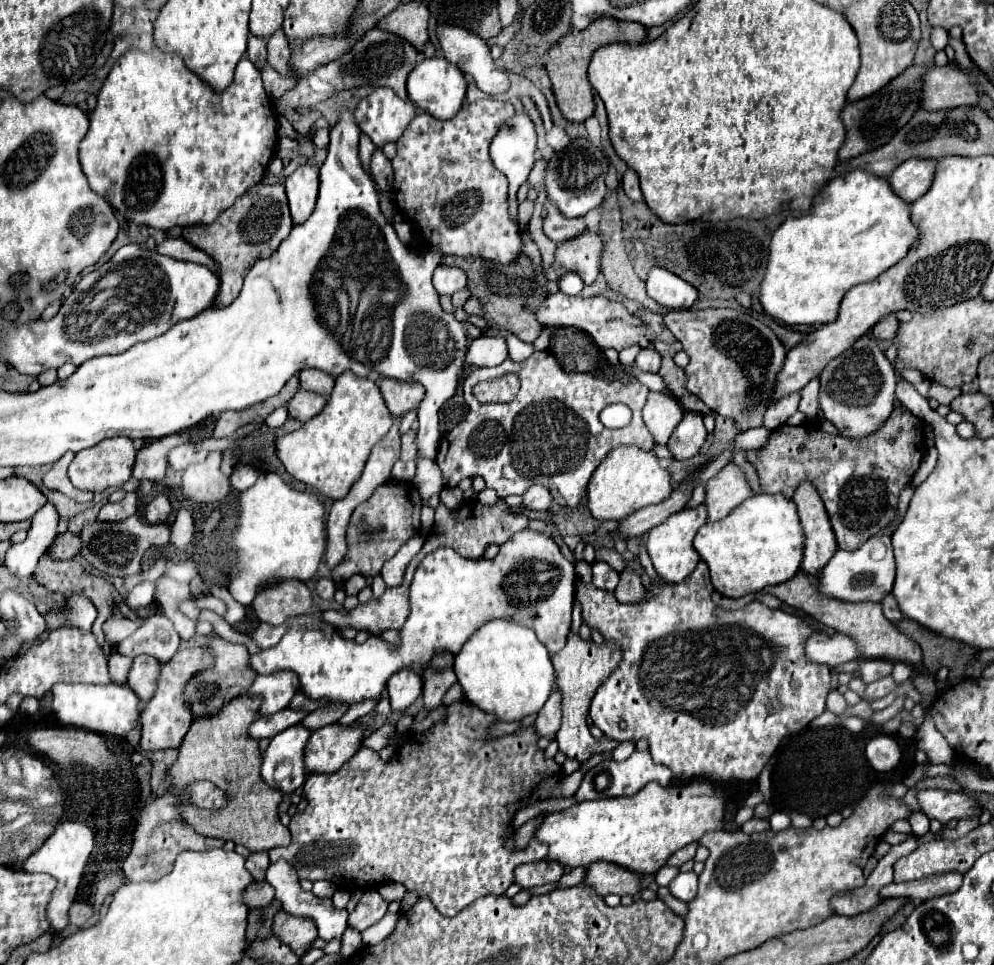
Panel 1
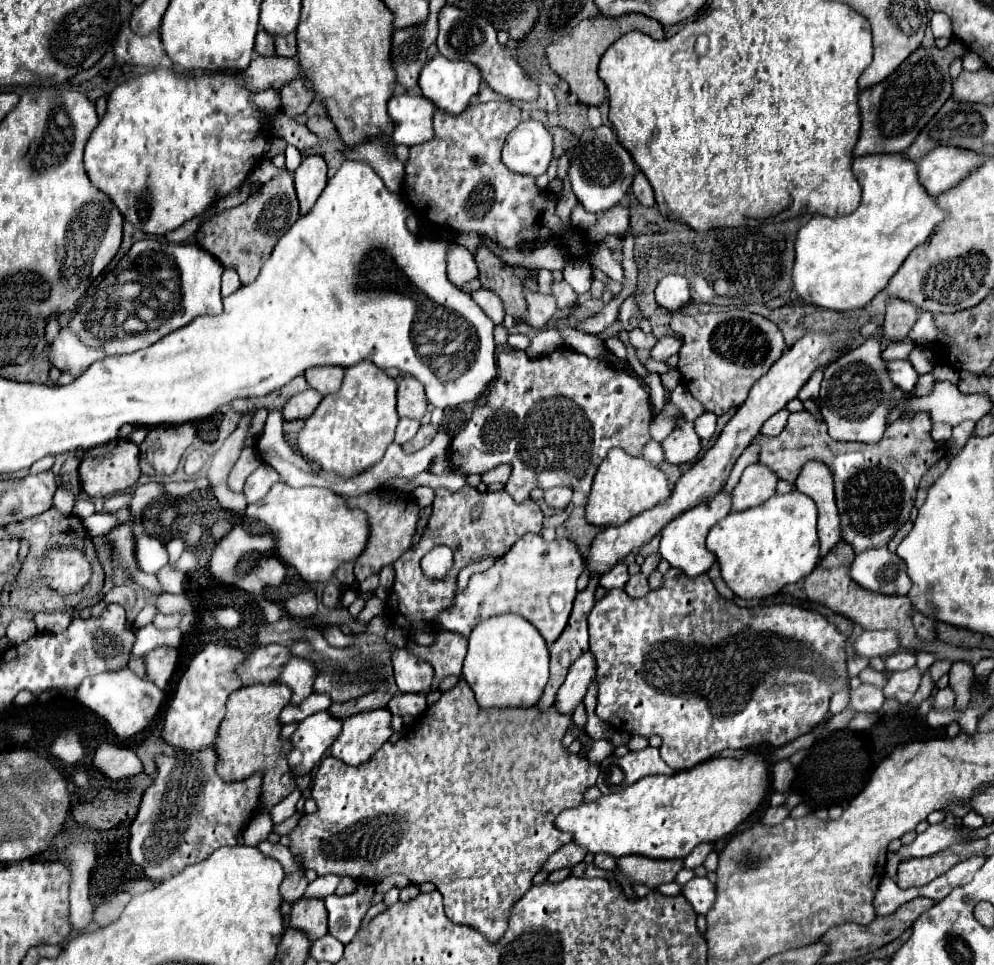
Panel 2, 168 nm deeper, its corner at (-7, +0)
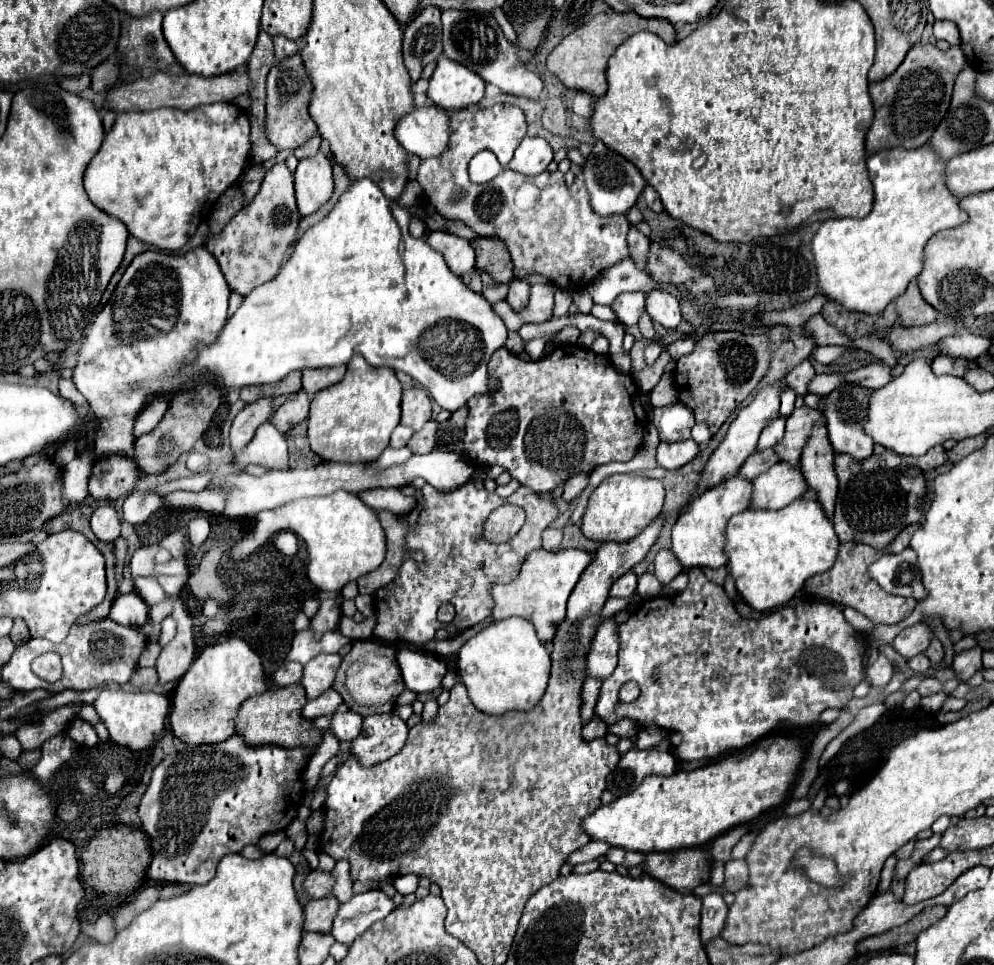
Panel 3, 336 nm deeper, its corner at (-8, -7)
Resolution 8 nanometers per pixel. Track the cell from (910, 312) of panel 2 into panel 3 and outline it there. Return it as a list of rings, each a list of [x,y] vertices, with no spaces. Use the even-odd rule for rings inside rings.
[[[911,280],[907,290],[897,298],[899,318],[905,326],[925,326],[937,318],[935,308],[921,296],[917,280]]]

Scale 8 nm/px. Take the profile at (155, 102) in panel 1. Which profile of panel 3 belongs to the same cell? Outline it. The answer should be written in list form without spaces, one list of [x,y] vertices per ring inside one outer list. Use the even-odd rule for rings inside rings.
[[[209,104],[181,112],[161,108],[151,112],[123,112],[85,172],[89,200],[109,216],[121,220],[141,242],[161,250],[179,250],[207,218],[217,198],[241,178],[249,156],[249,118],[233,104]]]

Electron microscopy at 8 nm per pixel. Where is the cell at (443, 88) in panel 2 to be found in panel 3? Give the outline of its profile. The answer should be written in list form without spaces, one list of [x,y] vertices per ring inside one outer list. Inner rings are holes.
[[[441,56],[437,60],[437,68],[429,80],[427,96],[429,100],[443,108],[465,108],[477,104],[485,94],[485,82],[481,76],[465,68],[463,64]]]

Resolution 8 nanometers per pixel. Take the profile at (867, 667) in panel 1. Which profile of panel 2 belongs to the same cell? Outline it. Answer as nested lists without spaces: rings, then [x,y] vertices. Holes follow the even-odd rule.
[[[900,649],[898,653],[892,653],[890,657],[884,659],[886,663],[886,671],[894,673],[894,671],[902,671],[902,669],[910,669],[916,663],[916,655],[912,651],[904,651]]]

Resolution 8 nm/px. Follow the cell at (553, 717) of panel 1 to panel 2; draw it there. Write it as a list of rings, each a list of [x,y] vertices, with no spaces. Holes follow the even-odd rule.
[[[586,651],[584,655],[580,655],[572,663],[572,667],[566,675],[566,681],[558,689],[558,695],[556,695],[556,701],[554,701],[558,713],[562,713],[562,715],[574,713],[576,705],[584,699],[586,689],[588,689],[592,677],[594,677],[594,673],[596,673],[596,659],[592,657],[590,651]]]

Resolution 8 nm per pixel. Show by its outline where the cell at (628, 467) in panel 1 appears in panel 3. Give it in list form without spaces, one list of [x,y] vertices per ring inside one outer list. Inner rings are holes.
[[[615,474],[605,478],[589,496],[581,532],[595,542],[629,542],[641,534],[663,510],[665,488],[659,480],[639,474]]]

